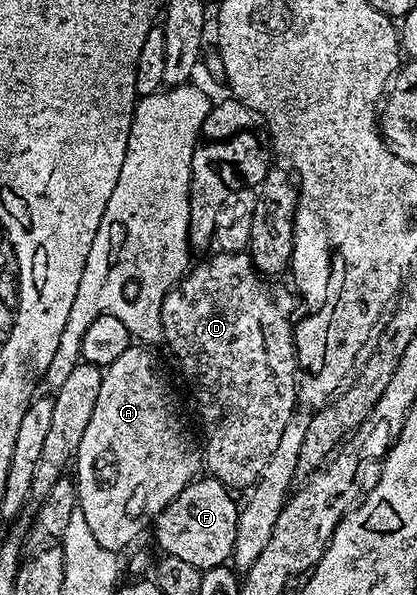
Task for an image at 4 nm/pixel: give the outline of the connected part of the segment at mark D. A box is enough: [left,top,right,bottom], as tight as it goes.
[161,252,297,488]

